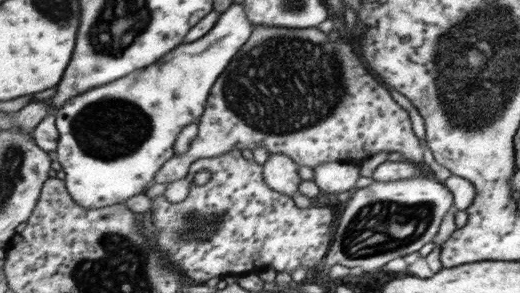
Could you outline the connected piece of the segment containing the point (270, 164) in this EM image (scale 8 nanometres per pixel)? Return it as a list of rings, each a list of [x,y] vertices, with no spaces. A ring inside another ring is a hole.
[[[272,153],[263,165],[265,166],[266,184],[280,193],[292,196],[297,190],[298,183],[301,182],[294,161],[286,155]]]

